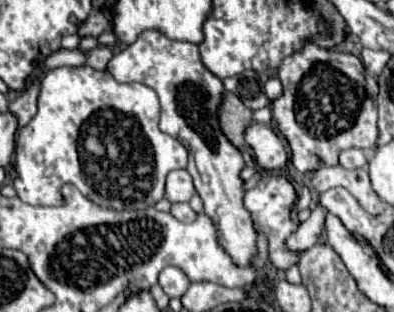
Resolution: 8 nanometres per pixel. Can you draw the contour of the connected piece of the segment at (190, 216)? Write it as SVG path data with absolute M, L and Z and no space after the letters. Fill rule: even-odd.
M173 203L173 207L171 207L171 215L177 217L179 221L185 221L185 223L195 221L195 217L197 217L197 213L189 207L189 203Z

